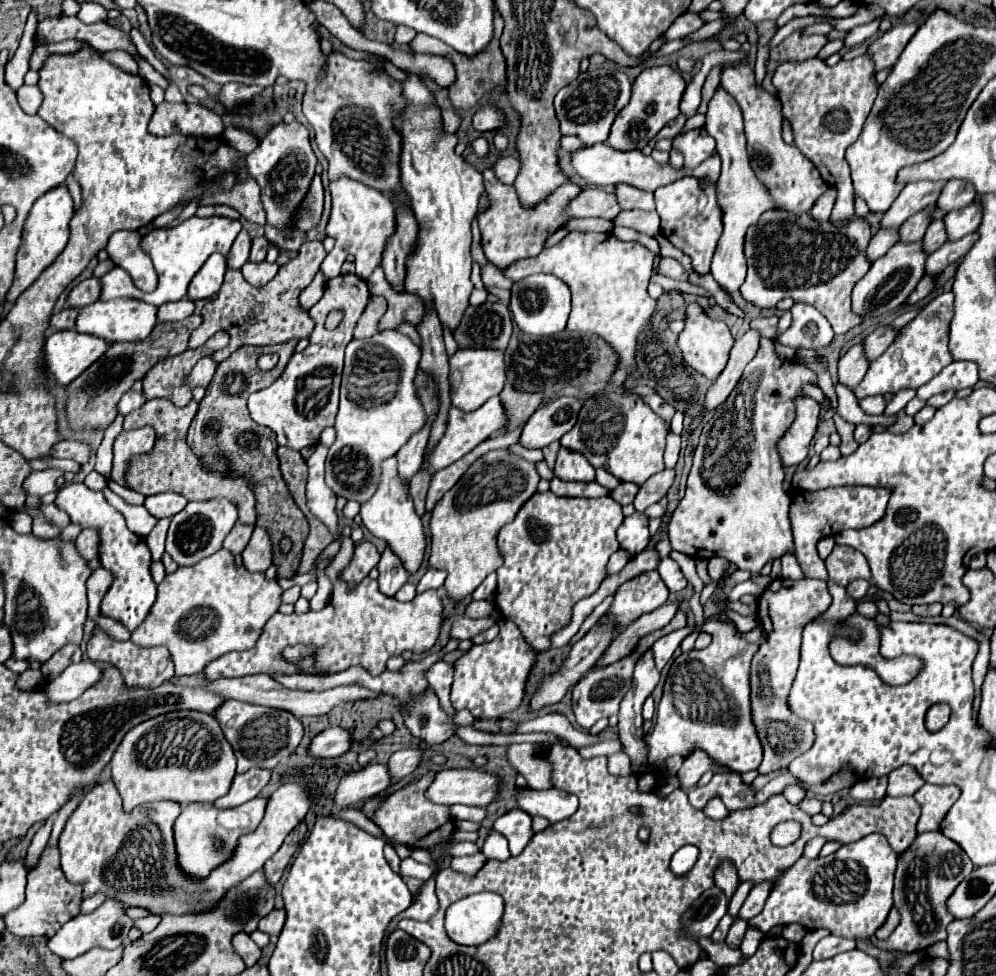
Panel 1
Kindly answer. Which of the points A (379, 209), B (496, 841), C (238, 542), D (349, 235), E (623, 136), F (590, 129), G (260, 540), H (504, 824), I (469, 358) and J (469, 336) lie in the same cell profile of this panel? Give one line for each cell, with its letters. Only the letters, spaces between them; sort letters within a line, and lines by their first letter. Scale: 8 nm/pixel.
A D
B
C
E
F
G
H
I
J

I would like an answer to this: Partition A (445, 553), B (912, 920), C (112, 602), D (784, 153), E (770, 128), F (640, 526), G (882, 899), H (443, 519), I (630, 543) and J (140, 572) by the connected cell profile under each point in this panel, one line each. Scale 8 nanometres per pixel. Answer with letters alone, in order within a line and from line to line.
A H
B
C J
D E
F I
G

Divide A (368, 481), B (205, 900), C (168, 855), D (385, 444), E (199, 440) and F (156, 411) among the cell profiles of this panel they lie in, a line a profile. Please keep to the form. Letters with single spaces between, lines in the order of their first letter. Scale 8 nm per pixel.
A D
B C
E
F

